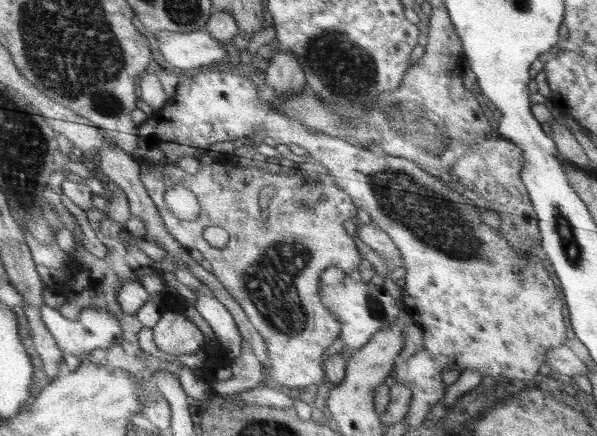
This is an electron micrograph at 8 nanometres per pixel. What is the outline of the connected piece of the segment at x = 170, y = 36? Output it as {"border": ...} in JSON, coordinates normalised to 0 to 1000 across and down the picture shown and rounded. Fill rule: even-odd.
{"border":[[[345,64],[320,76],[265,76],[260,87],[280,144],[303,161],[325,167],[382,133],[375,101],[362,96]]]}

